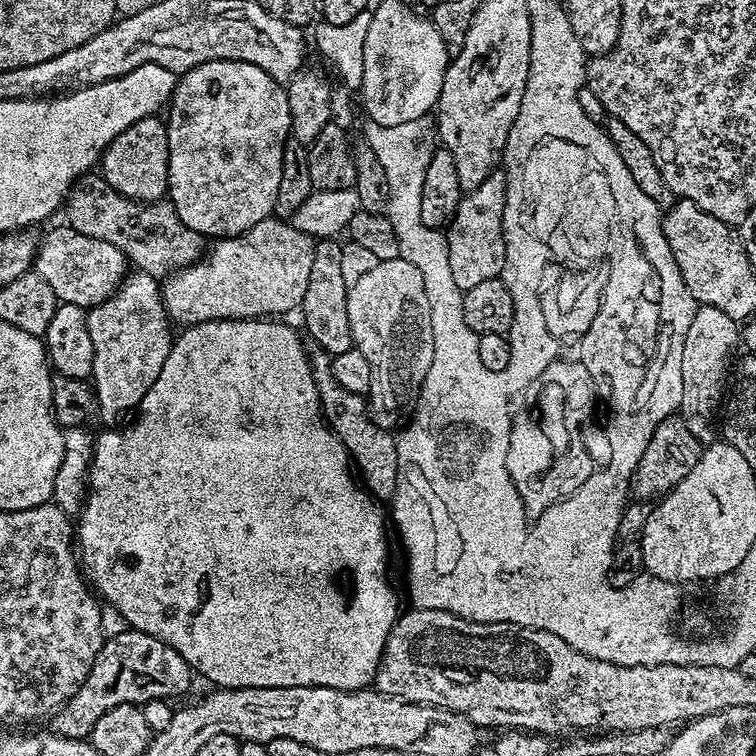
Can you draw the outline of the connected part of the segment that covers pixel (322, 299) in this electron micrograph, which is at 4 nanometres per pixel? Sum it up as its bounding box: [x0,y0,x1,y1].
[302,239,354,357]

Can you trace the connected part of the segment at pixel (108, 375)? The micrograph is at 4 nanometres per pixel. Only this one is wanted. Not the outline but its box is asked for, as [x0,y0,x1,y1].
[87,271,174,420]

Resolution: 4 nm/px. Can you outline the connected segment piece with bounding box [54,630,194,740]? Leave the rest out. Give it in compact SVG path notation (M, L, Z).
M127 631L120 632L117 636L109 635L105 639L102 650L96 659L96 664L92 667L92 672L86 678L84 685L68 701L60 705L60 711L55 713L54 716L54 721L56 720L54 728L59 735L71 740L83 740L91 737L98 720L108 710L114 710L114 706L118 706L119 704L143 706L150 700L173 698L172 696L186 691L191 686L194 669L182 658L182 654L178 654L178 650L174 650L168 644L162 643L158 638L154 638L145 632Z

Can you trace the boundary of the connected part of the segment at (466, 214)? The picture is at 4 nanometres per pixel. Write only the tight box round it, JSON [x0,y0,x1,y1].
[446,170,507,293]

